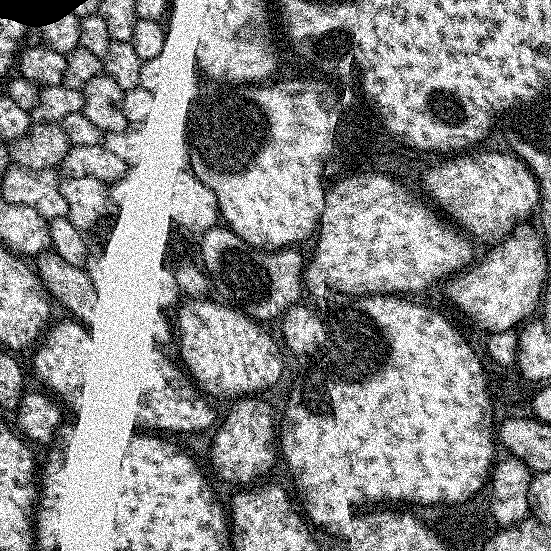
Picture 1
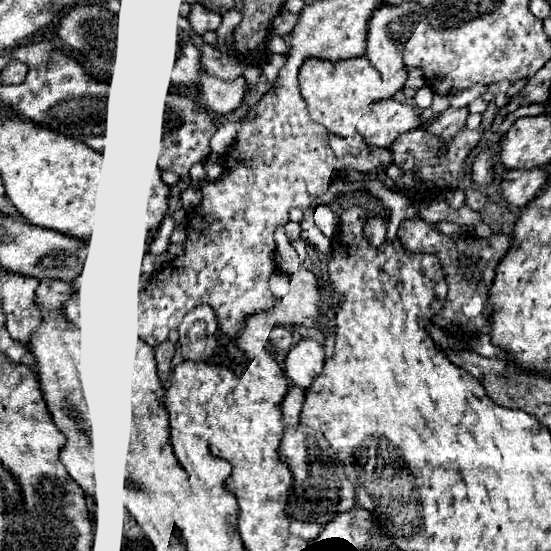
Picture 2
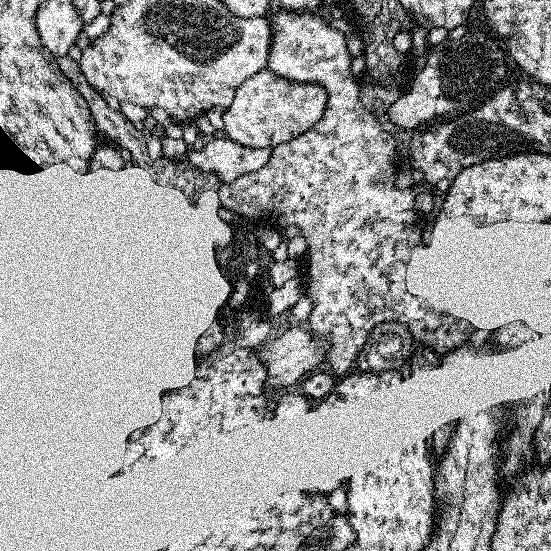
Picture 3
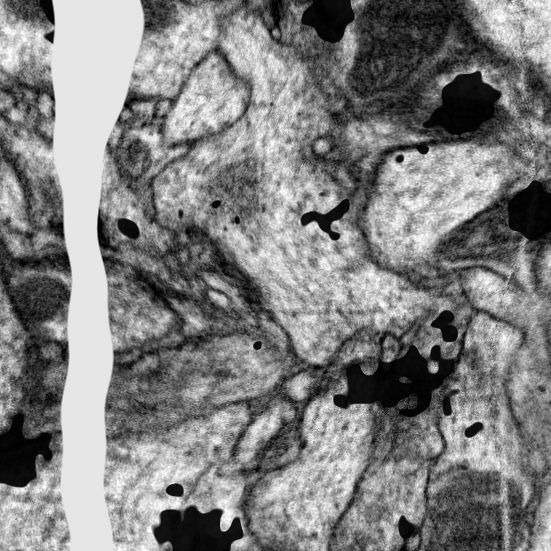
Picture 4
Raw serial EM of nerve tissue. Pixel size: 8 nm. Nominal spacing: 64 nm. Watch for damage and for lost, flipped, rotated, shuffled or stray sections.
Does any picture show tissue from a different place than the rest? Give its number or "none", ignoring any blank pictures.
1

